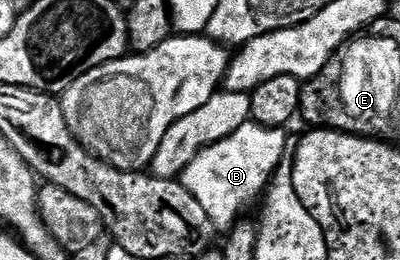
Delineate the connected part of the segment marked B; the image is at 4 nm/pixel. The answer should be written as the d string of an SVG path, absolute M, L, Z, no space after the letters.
M248 122L231 137L203 149L185 166L185 171L179 177L186 189L203 205L207 217L211 217L214 228L218 232L232 231L234 223L238 222L241 210L252 199L260 200L268 188L277 167L287 157L285 146L289 139L286 132L279 127L261 127L258 123Z

